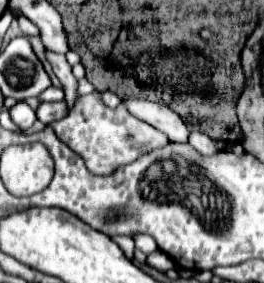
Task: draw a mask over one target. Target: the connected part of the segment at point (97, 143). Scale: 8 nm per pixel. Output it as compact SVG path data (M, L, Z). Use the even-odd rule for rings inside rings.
M98 92L80 98L66 118L52 122L50 126L64 144L68 144L74 152L78 152L84 158L88 170L98 176L110 176L118 166L130 164L142 154L162 148L166 146L166 142L170 142L166 134L146 124L144 120L132 116L122 102L116 108L104 106L98 98Z

